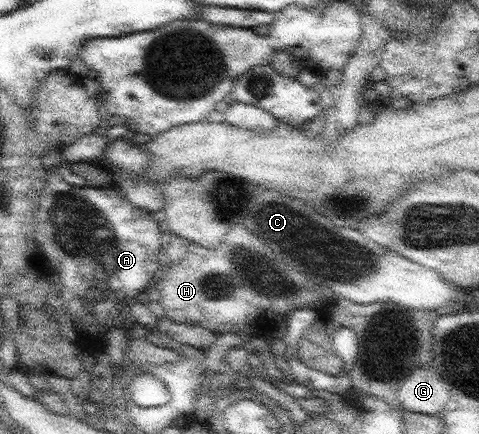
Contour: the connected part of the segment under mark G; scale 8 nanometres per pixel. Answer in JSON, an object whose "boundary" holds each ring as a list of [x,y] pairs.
{"boundary":[[[419,367],[403,380],[398,396],[407,411],[437,414],[448,402],[449,383],[433,367]]]}

